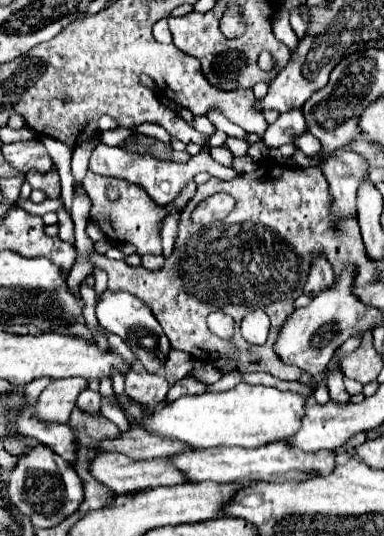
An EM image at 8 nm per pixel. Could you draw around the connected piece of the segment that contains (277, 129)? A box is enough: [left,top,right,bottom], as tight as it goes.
[264,110,306,146]

